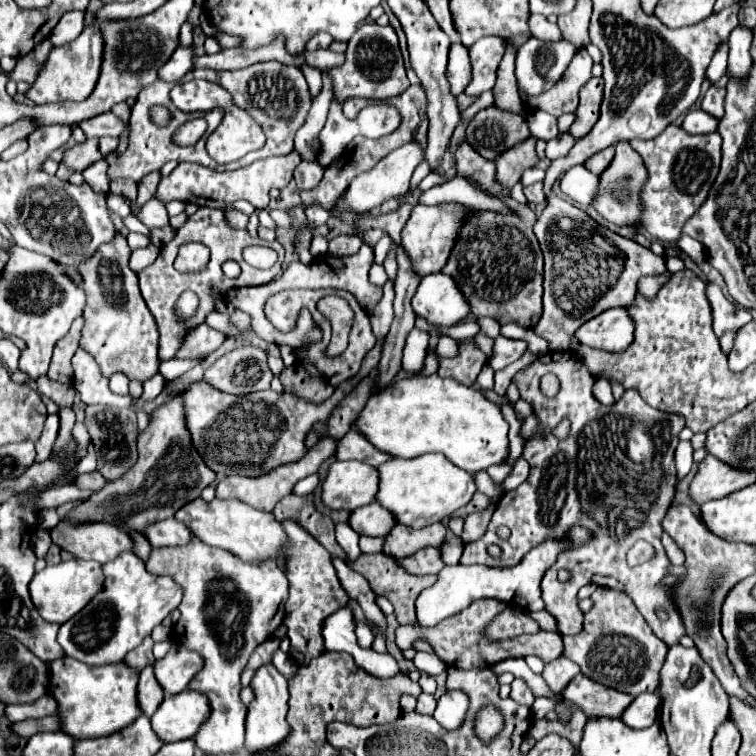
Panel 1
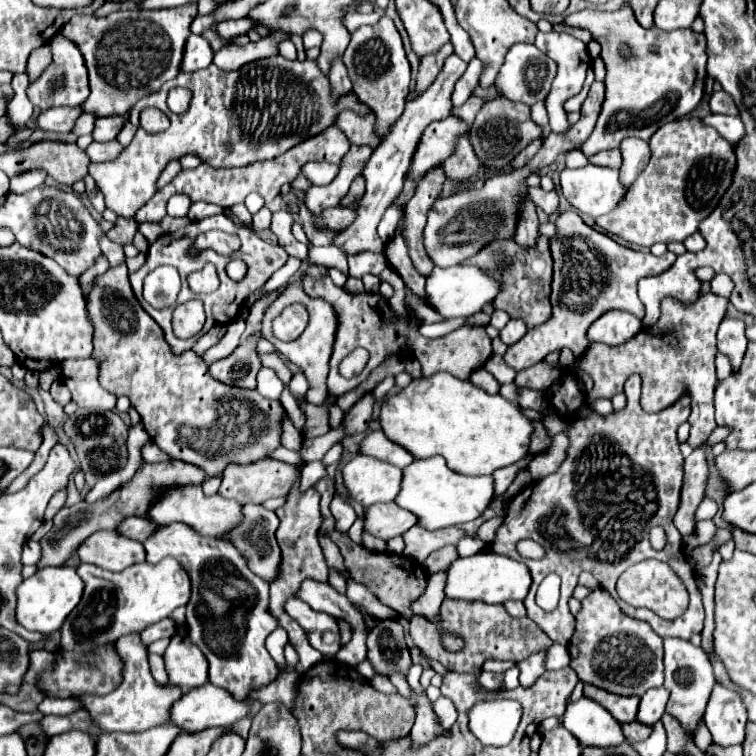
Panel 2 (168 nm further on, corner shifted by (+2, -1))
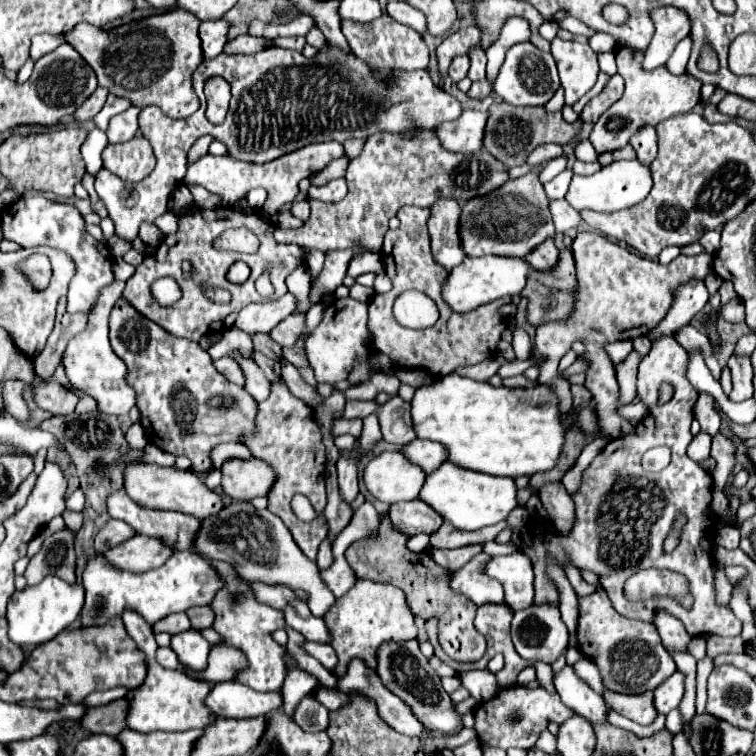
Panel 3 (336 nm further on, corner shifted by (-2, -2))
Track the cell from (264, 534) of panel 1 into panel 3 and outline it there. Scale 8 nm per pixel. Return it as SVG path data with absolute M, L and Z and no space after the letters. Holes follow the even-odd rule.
M142 461L126 465L124 489L130 495L130 499L144 507L160 507L164 511L186 511L188 515L196 515L196 519L216 515L216 511L224 507L222 499L214 491L210 491L194 471L180 471L174 467L160 467Z

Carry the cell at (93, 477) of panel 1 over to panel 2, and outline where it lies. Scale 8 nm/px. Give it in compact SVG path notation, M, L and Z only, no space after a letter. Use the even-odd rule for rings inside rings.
M66 488L64 490L60 490L60 492L56 492L54 496L52 496L52 500L48 502L48 508L46 508L46 520L52 520L54 518L54 514L64 506L64 502L66 502Z

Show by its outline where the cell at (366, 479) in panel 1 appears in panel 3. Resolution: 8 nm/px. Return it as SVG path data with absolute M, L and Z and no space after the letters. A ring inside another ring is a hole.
M384 451L368 461L364 483L368 491L384 503L418 499L426 473L404 457L402 451Z

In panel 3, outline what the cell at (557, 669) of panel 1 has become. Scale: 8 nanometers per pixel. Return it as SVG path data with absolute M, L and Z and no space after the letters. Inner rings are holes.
M508 687L502 689L496 697L492 697L490 701L478 705L476 709L476 731L478 731L478 739L482 743L482 747L494 745L496 743L504 743L500 745L500 749L508 749L508 747L520 747L520 749L532 749L536 745L538 735L550 725L550 723L558 723L562 725L568 717L572 717L574 711L568 709L562 703L558 693L548 693L543 687L537 689L524 689L524 687ZM518 715L516 721L512 721L510 717Z

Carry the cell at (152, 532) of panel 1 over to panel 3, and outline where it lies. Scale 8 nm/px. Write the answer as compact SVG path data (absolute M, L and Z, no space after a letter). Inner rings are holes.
M110 519L94 537L94 549L96 553L102 553L106 547L114 547L120 545L122 541L130 539L132 535L136 535L126 523L120 523L118 519Z

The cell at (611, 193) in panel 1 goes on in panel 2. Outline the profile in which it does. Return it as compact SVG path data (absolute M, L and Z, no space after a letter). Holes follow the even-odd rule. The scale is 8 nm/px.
M624 138L624 142L620 144L620 152L622 152L620 182L628 188L648 164L648 158L650 158L648 142L640 138Z

